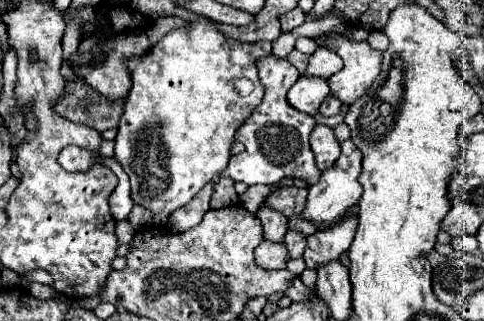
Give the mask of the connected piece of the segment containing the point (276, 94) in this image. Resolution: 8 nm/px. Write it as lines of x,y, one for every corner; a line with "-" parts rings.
274,54
260,58
256,62
256,68
258,78
264,86
264,100
254,108
252,116
246,122
242,122
242,126
236,130
236,140
242,142
246,150
230,158
228,166
222,170
222,176
244,182
248,186
276,184
286,176
304,178
308,184
314,184
320,176
320,170
314,164
314,154
310,150
308,136
316,126
316,120
312,114
304,114
292,108
286,100
286,92
290,90
294,80
298,80
300,72
288,60
276,58

